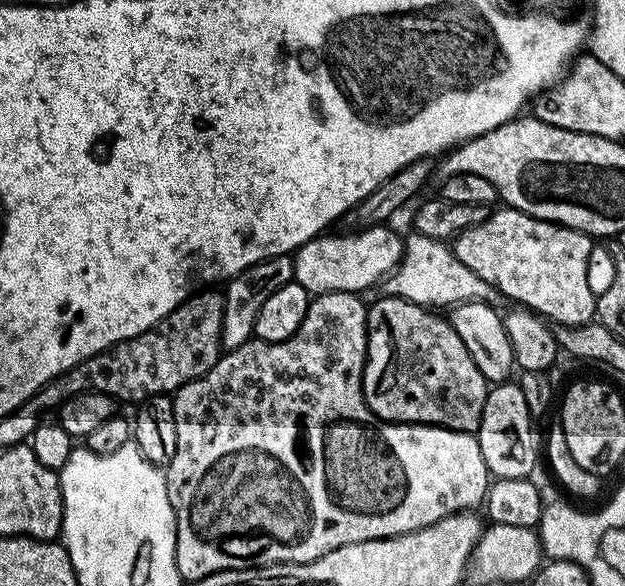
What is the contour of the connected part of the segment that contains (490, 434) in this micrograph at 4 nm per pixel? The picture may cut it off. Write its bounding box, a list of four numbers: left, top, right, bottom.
[477,383,541,478]

